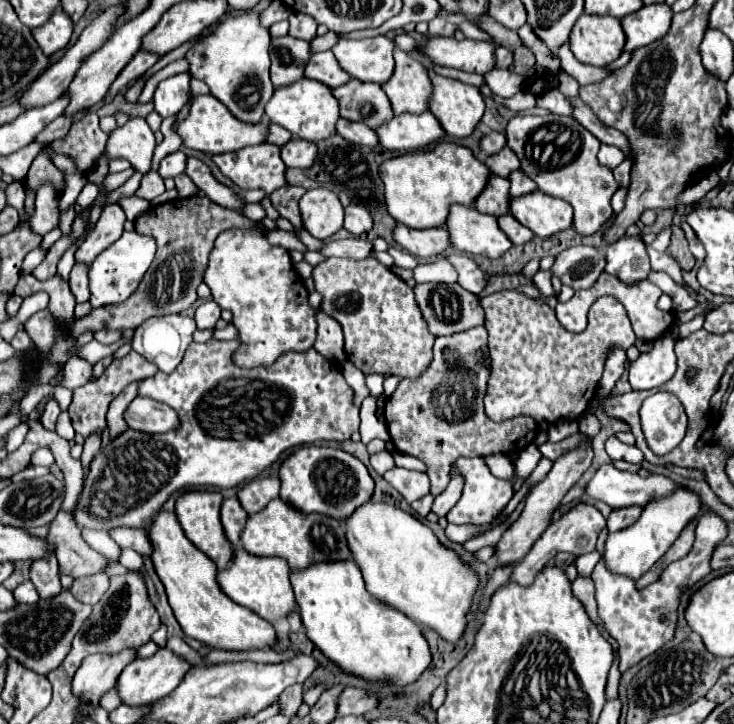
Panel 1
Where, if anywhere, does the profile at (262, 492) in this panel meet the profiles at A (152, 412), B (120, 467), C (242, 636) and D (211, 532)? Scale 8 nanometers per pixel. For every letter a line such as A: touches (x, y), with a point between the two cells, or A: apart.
A: apart
B: touches (251, 480)
C: apart
D: apart

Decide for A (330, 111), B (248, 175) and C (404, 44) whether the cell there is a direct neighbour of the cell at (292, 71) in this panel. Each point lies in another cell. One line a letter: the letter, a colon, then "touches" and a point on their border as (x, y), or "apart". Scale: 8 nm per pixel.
A: touches (290, 84)
B: apart
C: apart

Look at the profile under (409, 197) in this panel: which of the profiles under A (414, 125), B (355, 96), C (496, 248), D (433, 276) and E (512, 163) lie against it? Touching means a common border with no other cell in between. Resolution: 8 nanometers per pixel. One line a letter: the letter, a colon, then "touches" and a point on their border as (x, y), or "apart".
A: touches (411, 151)
B: apart
C: touches (456, 204)
D: apart
E: touches (487, 167)

